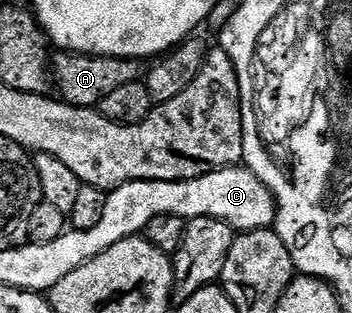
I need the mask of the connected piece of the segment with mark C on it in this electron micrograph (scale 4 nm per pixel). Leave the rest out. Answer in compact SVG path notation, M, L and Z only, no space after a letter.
M241 164L228 166L182 182L133 181L108 191L101 214L92 224L93 234L97 234L99 240L100 254L114 246L120 238L132 238L144 231L145 225L155 216L164 214L186 220L223 220L237 232L272 227L275 222L275 196L254 176L252 169L244 170L243 167Z

